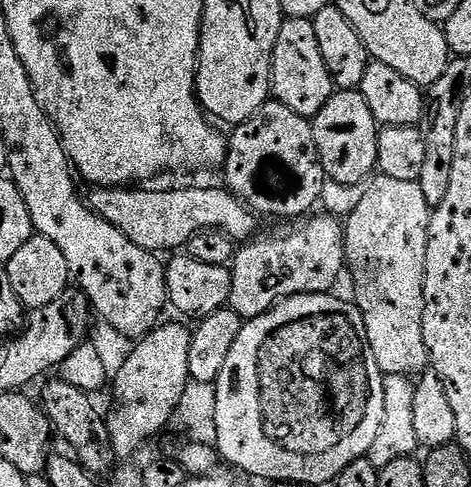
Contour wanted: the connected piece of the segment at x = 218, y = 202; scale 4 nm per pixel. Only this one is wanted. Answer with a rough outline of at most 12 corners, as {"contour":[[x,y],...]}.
{"contour":[[91,189],[88,205],[132,244],[183,249],[203,230],[255,237],[222,190]]}

